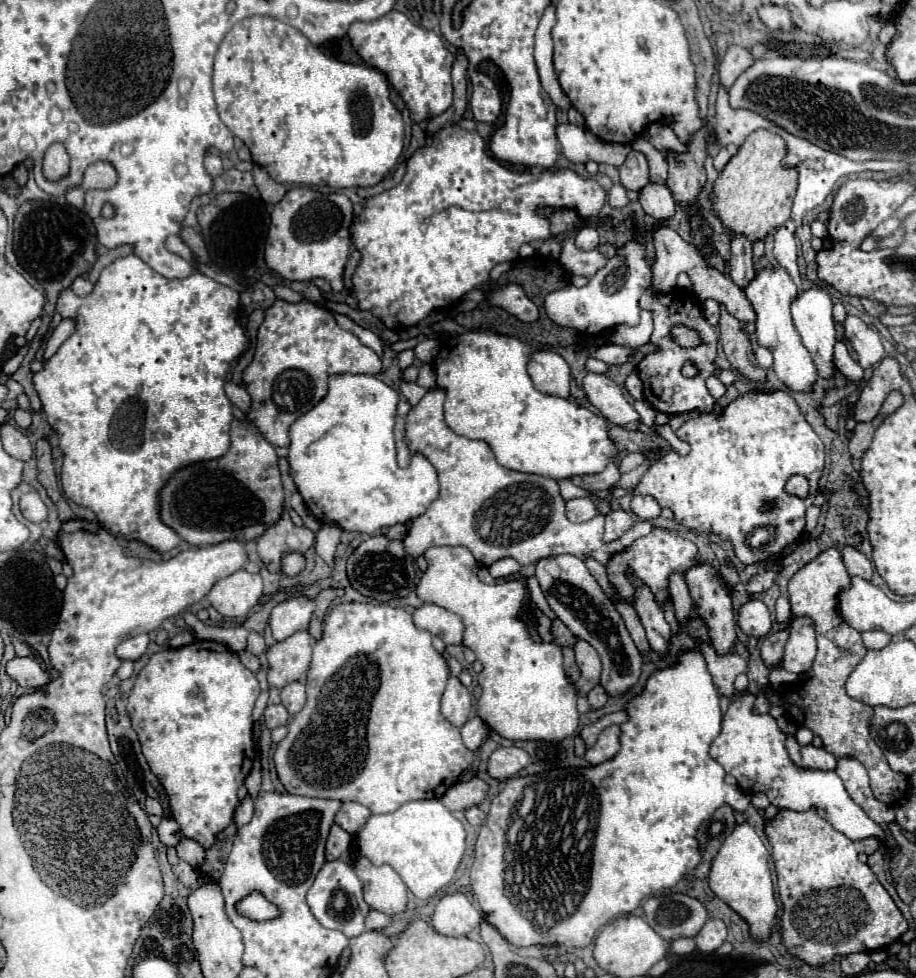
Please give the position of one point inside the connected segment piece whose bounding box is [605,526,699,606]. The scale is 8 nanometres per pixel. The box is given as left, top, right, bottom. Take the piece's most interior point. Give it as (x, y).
(653, 558)

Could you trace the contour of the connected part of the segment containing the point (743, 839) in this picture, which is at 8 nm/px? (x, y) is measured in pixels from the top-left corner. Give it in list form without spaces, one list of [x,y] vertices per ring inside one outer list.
[[[739,824],[731,832],[731,836],[723,842],[723,846],[719,848],[719,852],[711,864],[711,872],[709,872],[711,890],[729,908],[739,912],[739,916],[743,916],[743,920],[747,920],[747,924],[751,928],[751,938],[755,938],[759,942],[765,942],[771,936],[775,918],[777,918],[777,910],[779,910],[767,856],[769,856],[769,852],[767,852],[765,844],[761,842],[761,838],[757,836],[757,832],[753,830],[753,826]]]

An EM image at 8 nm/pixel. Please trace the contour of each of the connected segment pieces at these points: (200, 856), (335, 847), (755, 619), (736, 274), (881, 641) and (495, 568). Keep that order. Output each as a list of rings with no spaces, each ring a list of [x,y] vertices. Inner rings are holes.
[[[181,838],[179,846],[177,846],[177,854],[181,860],[191,864],[193,870],[197,870],[205,862],[205,848],[189,838]]]
[[[333,824],[329,838],[327,838],[327,852],[325,852],[327,860],[337,860],[343,852],[347,852],[349,842],[351,842],[351,836],[343,828]]]
[[[749,600],[739,608],[739,628],[747,636],[765,636],[771,630],[771,616],[761,600]]]
[[[733,236],[729,276],[739,288],[747,288],[747,284],[755,276],[755,268],[751,260],[751,242],[745,236]]]
[[[877,630],[877,632],[865,632],[863,634],[863,642],[865,642],[867,648],[879,650],[879,648],[885,646],[885,634],[881,630]]]
[[[501,558],[489,566],[489,572],[493,578],[507,578],[507,576],[519,572],[519,568],[521,566],[513,558]]]

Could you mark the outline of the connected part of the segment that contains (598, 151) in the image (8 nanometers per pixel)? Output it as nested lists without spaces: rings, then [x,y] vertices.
[[[559,124],[557,138],[561,144],[563,156],[573,164],[587,164],[589,160],[595,160],[597,164],[621,166],[631,150],[629,144],[625,144],[625,148],[623,144],[605,144],[597,136],[591,136],[587,128],[573,126],[573,124]]]

